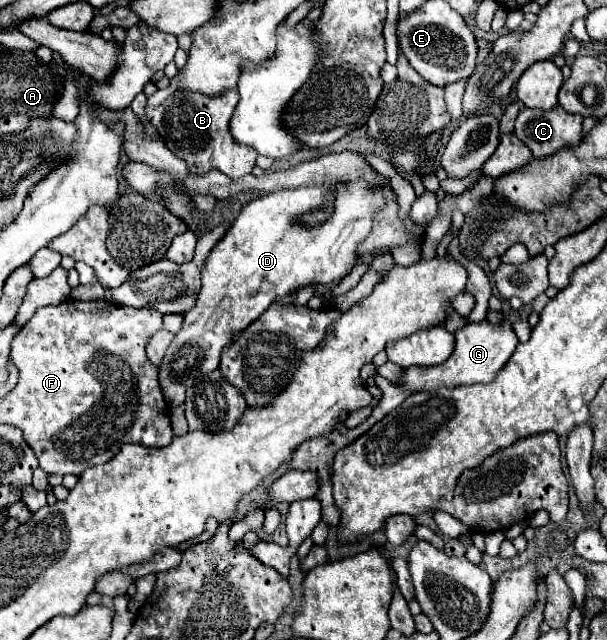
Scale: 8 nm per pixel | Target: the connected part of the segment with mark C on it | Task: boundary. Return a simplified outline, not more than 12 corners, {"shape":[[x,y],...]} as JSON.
{"shape":[[521,109],[515,135],[543,159],[583,139],[581,115]]}

